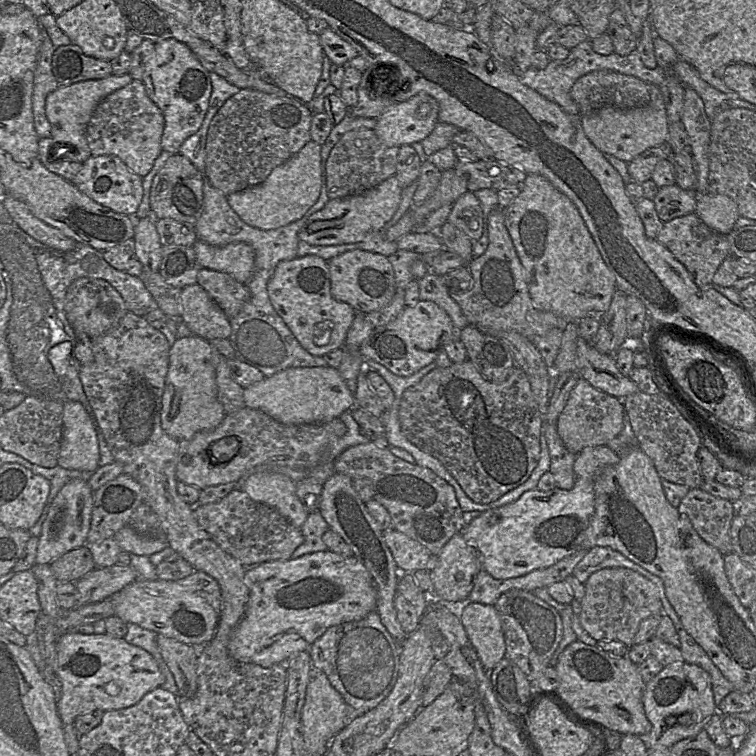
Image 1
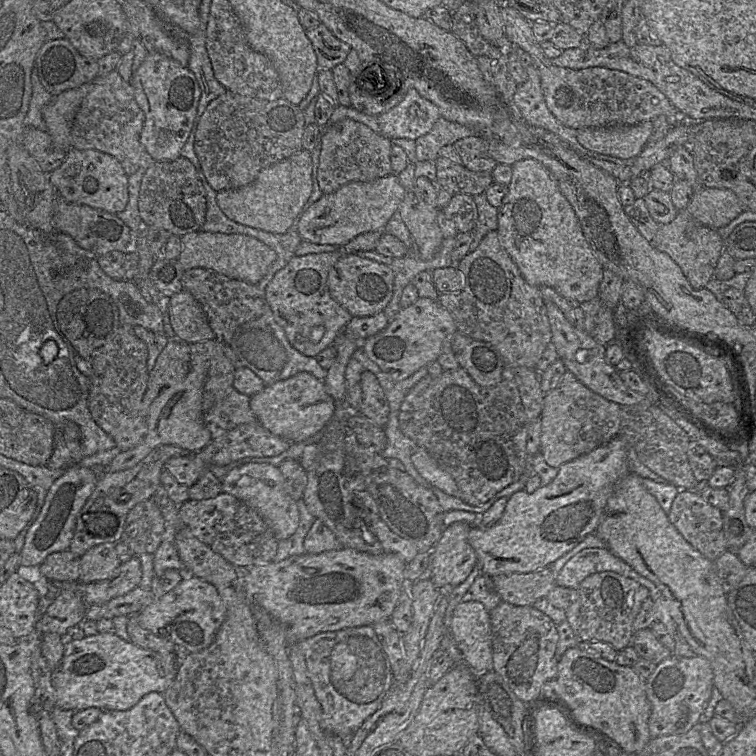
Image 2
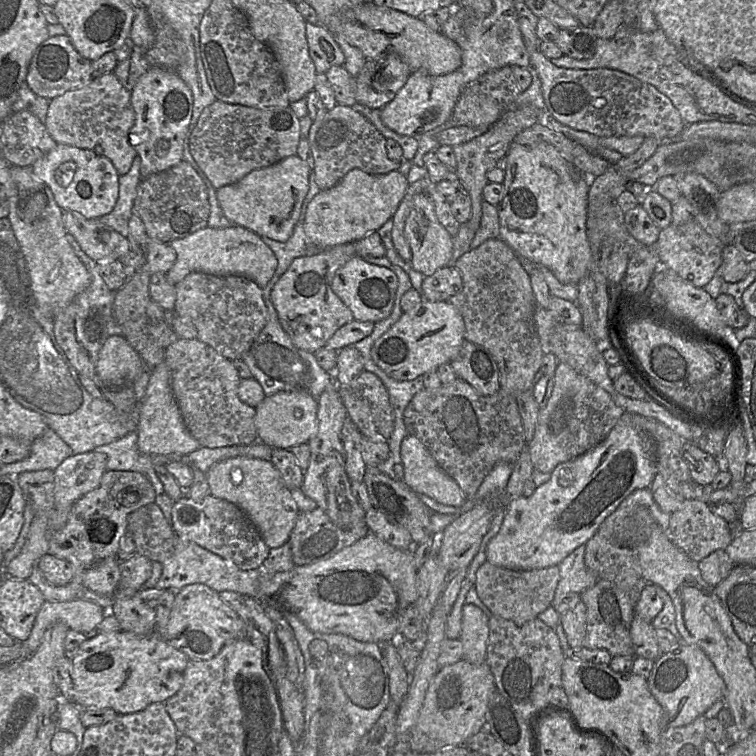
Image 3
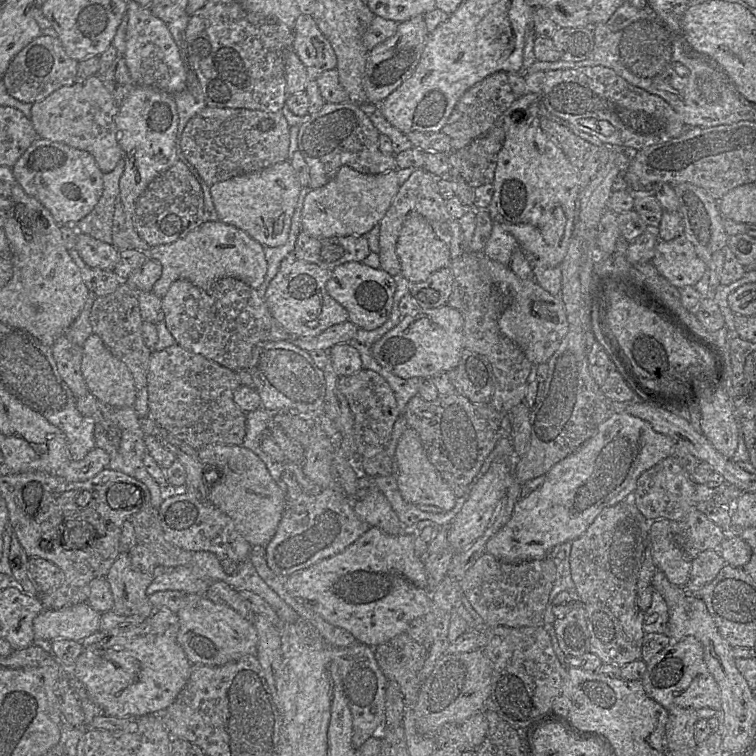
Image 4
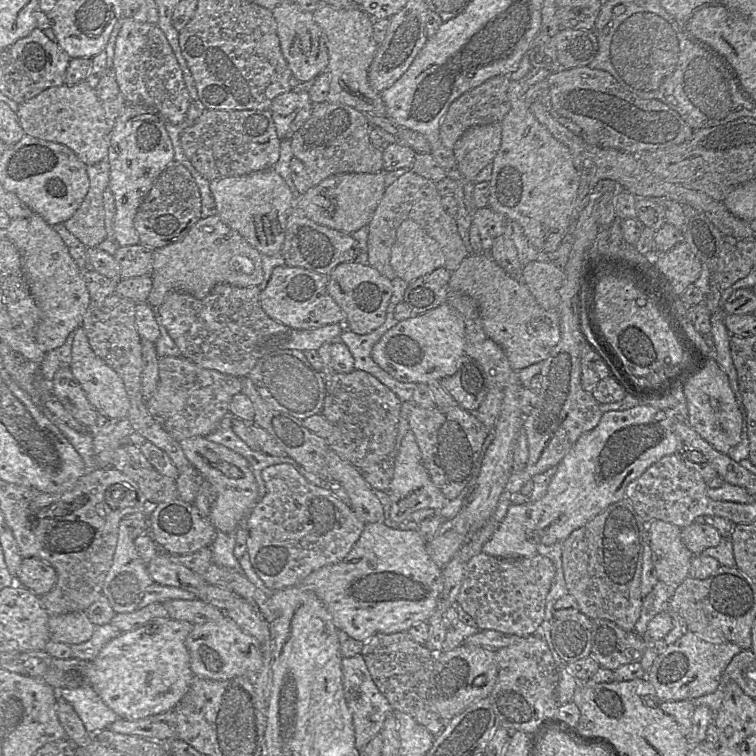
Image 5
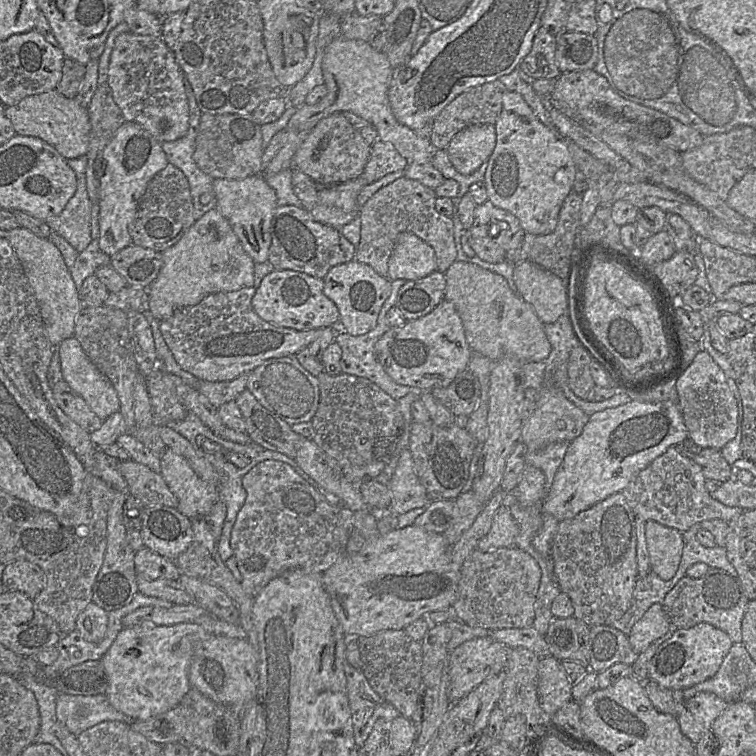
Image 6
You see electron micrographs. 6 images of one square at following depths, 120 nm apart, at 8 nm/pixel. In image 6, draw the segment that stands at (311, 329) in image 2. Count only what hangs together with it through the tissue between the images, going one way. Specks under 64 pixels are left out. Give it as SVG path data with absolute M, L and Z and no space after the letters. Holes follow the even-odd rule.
M273 270L261 281L252 298L252 307L263 320L296 330L336 327L339 310L324 292L324 280L295 270Z

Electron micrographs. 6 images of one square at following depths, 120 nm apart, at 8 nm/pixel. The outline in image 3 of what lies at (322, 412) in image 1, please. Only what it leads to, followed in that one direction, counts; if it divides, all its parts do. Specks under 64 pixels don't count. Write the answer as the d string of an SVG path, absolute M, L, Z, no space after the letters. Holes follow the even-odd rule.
M306 390L281 391L265 396L255 407L257 439L272 448L291 449L307 443L318 431L318 400Z

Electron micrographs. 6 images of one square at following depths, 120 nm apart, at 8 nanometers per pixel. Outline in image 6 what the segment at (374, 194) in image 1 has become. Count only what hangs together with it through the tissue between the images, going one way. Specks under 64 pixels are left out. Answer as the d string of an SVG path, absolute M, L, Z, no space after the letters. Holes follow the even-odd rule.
M359 177L319 187L318 197L309 213L314 220L338 228L348 224L359 214L357 197L365 186L365 179Z

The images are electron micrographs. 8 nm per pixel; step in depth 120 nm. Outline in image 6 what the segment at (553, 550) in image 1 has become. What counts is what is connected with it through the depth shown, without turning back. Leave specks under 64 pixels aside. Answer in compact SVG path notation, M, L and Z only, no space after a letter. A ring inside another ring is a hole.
M632 400L614 408L595 412L589 416L582 433L569 443L564 459L542 503L542 513L550 514L558 521L573 518L613 493L621 492L655 458L687 438L688 431L677 402ZM501 505L494 514L490 530L478 541L476 549L486 552L515 546L518 534L519 526L510 512L510 507Z

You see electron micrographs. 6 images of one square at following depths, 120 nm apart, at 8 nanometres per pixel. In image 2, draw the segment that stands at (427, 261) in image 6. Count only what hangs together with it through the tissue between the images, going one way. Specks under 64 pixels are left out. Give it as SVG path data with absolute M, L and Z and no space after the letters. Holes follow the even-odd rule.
M425 176L417 177L400 204L399 213L413 236L418 257L431 259L444 240L437 222L438 186Z

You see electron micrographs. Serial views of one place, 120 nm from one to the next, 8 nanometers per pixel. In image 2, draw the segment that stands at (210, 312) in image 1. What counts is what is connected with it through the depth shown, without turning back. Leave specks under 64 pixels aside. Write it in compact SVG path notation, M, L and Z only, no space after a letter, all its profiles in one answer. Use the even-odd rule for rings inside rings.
M187 291L170 297L168 315L175 335L185 343L215 339L200 303Z

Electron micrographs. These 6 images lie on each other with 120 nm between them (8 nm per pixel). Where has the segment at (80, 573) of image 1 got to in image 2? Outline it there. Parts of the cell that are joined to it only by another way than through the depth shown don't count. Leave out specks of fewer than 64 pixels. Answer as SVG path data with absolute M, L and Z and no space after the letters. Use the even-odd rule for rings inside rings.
M69 550L52 553L39 565L39 571L50 582L78 581L80 559Z

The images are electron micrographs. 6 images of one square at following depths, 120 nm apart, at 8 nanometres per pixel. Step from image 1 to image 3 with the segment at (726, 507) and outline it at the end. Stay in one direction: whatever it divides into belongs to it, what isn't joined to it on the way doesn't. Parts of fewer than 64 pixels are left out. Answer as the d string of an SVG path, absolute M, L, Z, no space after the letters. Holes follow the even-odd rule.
M685 499L679 509L670 515L666 532L675 546L696 562L716 550L725 550L734 537L731 525L713 514L708 504L699 499Z

